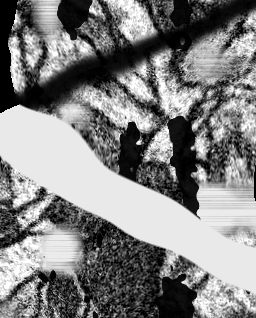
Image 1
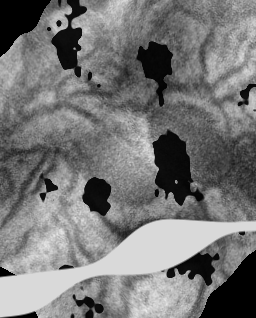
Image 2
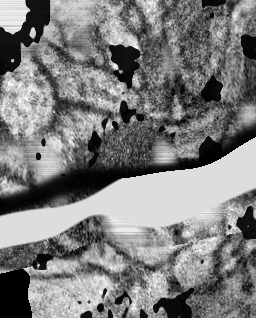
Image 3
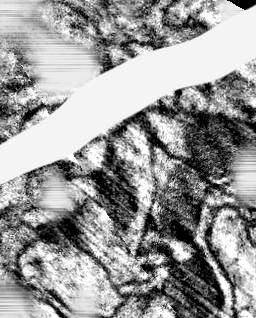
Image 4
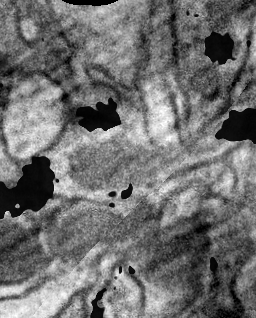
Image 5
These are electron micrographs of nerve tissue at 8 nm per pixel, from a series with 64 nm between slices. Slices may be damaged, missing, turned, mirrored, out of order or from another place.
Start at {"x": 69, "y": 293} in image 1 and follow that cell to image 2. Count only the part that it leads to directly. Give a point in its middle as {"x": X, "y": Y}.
{"x": 217, "y": 60}

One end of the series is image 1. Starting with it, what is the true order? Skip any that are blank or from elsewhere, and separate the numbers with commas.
1, 4, 5, 2, 3

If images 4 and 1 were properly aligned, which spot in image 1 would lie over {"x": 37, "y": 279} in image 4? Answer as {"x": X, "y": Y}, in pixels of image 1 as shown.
{"x": 51, "y": 43}

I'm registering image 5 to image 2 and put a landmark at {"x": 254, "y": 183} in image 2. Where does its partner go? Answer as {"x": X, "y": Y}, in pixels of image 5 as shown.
{"x": 10, "y": 243}

